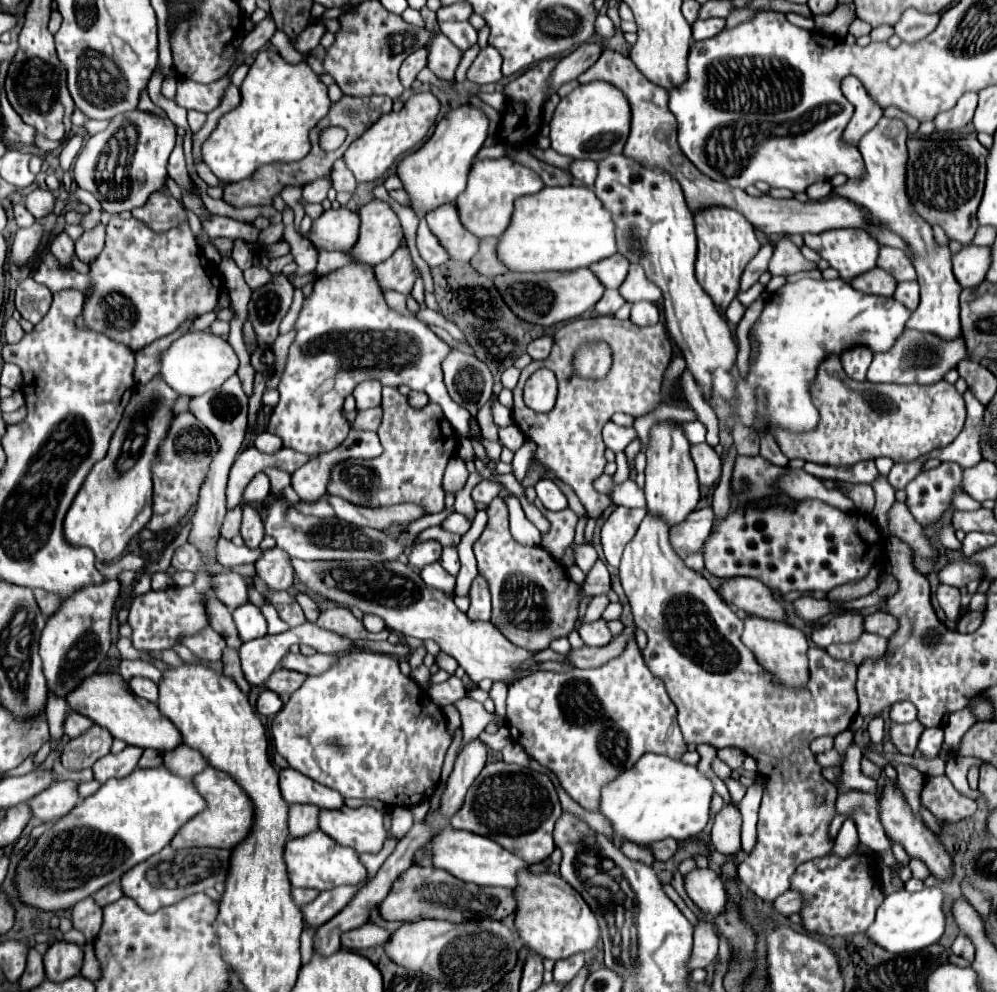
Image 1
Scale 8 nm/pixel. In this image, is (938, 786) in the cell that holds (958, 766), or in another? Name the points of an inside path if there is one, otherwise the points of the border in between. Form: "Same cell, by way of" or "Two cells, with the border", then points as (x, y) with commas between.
Two cells, with the border (945, 774), (947, 774), (947, 777), (959, 793), (976, 800)

